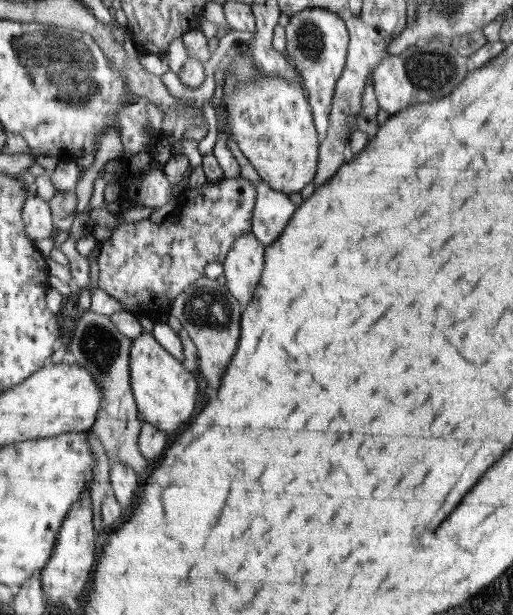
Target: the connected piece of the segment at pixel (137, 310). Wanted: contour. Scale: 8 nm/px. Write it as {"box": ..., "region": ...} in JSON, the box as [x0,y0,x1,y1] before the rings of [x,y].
{"box":[98,175,258,324],"region":[[[241,175],[233,179],[224,177],[217,183],[206,181],[201,186],[187,186],[181,192],[177,207],[164,217],[161,224],[155,223],[152,217],[134,223],[121,223],[101,245],[98,253],[99,293],[121,301],[125,312],[134,317],[145,315],[153,319],[154,324],[163,322],[163,317],[170,315],[174,297],[204,275],[205,265],[213,261],[223,264],[234,241],[246,233],[252,233],[252,218],[258,195],[256,188],[256,185]]]}

